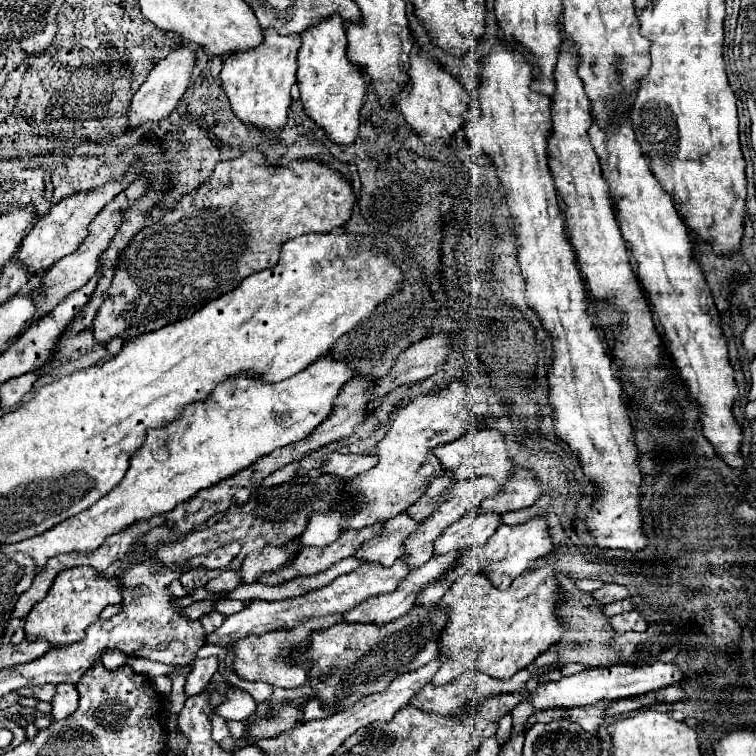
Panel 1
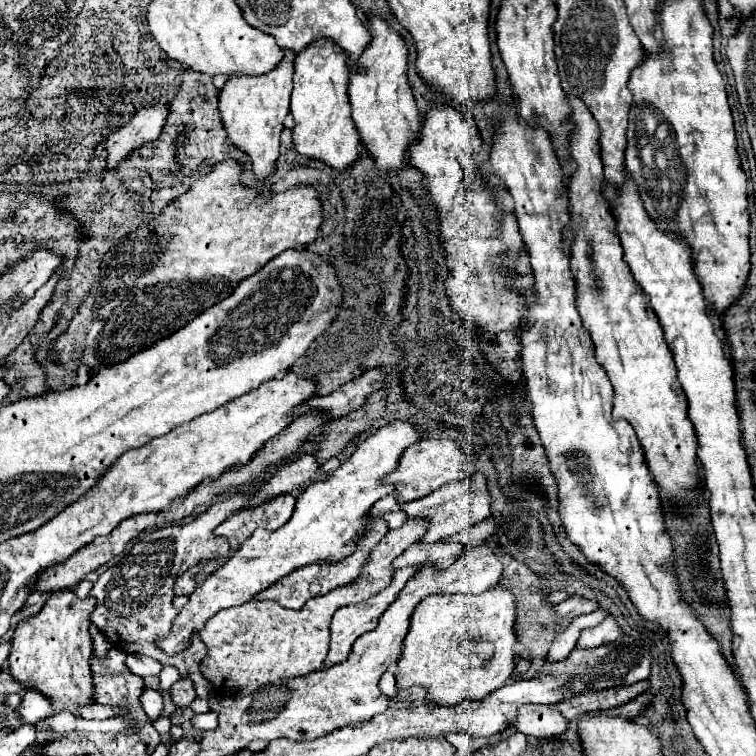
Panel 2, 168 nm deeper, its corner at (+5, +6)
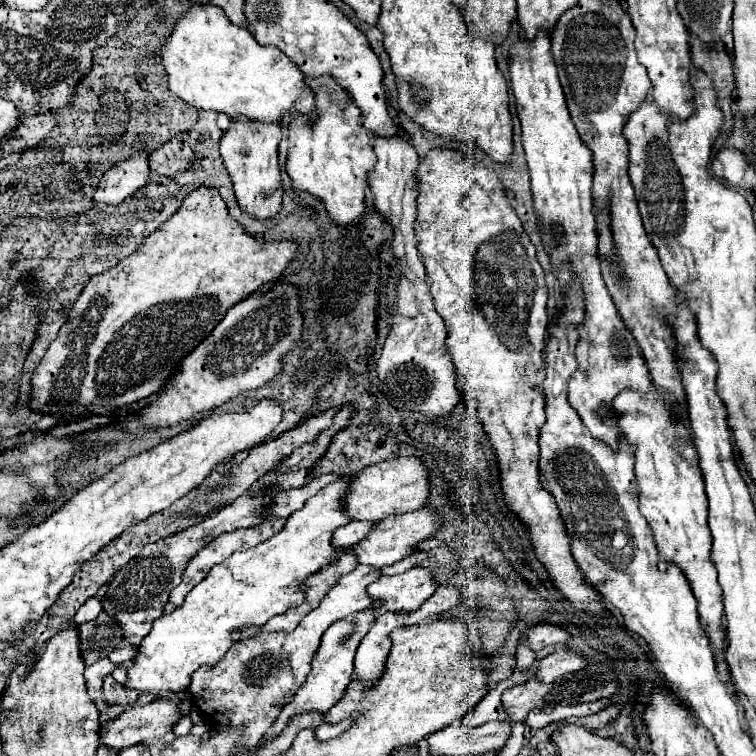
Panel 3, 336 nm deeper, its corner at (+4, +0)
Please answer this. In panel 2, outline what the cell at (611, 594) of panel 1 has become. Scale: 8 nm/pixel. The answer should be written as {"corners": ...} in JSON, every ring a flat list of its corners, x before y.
{"corners":[[570,596,568,600,560,602,556,606,556,610,560,612,562,618,576,618,580,614,588,614,588,612,594,612,598,608,598,602,596,600,588,600,584,596]]}

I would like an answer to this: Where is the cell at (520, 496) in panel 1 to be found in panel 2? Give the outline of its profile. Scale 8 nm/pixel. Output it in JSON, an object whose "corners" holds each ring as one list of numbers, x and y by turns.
{"corners":[[450,482,442,488,438,488,436,492,428,494,426,498,420,498,420,500,414,500,414,502,404,502,402,504,402,510,408,512,408,516,412,518,428,518,430,520,430,526,428,526,428,532,424,534,422,540,440,540,440,538,450,538,478,522,482,522,484,518,490,516,490,504,492,504,492,496,490,496,490,490,484,488,482,492,464,492,462,494,462,482]]}

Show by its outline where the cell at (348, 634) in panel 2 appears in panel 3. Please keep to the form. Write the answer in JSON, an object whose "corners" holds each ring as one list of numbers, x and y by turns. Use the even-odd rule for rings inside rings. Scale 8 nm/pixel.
{"corners":[[357,612,355,616,347,618,347,620,339,620,339,624,333,624,321,638,319,650,315,652,313,658,313,670,307,676,307,682,295,692,295,698,291,700,291,704,287,704,287,708,283,708,283,712,279,714,279,720,275,720,275,724,265,732,263,736,263,744,273,740,275,736,279,736,283,732,283,728,289,724,289,720,297,714,303,712,329,712,329,708,333,708,345,694,347,684,351,682,351,672,353,672,353,660,355,660,355,650,361,642,361,638,369,632,369,628,373,626,375,620,371,620,371,616,367,616,365,612],[355,620,359,620,359,636,351,636,351,640,347,640,347,644,343,644,343,638,347,638,347,632,351,630,351,624,355,624]]}

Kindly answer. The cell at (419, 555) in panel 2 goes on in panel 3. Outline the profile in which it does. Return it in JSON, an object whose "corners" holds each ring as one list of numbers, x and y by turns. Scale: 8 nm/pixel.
{"corners":[[411,568,403,574,379,578,367,588,367,594,371,596,373,604,381,602,379,608,375,608,375,618,387,614,387,612,399,612,409,614,417,610,433,592,437,584,431,584,431,572,425,568]]}

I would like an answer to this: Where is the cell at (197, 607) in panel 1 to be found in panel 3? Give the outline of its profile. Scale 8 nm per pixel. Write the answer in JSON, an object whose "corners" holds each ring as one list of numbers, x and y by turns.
{"corners":[[337,480,333,484,327,484,321,492,317,492,313,498,305,502,305,506,291,516,283,530,269,540,261,542,259,546,243,552,235,552,227,562,217,564,211,568,207,578,199,582,183,600,181,606,177,606,171,614,163,614,161,618,155,620,153,630,149,636,141,640,137,646,137,656,135,656,135,666,127,670,127,690,137,690,139,696,149,696,149,698,165,698,165,694,179,694,185,692,191,684,191,674,199,670,201,666,213,668,223,654,235,644,231,640,231,632,239,628,239,624,265,624,269,618,287,612,289,608,297,608,303,604,303,580,319,568,331,564,335,560,335,548,331,546,331,536,339,526,345,526,347,514,343,512,343,492,347,492,347,480]]}

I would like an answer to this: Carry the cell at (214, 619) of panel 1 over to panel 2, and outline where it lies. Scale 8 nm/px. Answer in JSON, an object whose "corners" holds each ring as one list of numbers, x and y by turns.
{"corners":[[410,518,404,522,404,526,390,530,372,550,372,558,366,564,366,570,362,570,362,574,354,580,358,586,350,582,346,586,334,588,324,596,310,598,300,610,284,608,274,600,248,602,244,606,220,610,200,630,200,638,208,646,208,656,202,662,204,676,214,684,214,690,222,692,222,696,242,698,264,684,278,684,322,668,328,654,330,618,334,612,342,606,366,600,368,596,384,590,396,572,392,562,410,544,418,542,426,530,426,518]]}

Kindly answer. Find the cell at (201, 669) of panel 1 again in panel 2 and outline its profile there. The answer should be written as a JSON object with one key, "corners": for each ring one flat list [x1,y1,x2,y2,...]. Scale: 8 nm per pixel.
{"corners":[[184,674,184,676,172,686,170,694,172,694,172,700,174,700,174,704,176,704,178,708,182,708,182,706,190,706,190,704,194,702,194,698,196,698,194,682,190,680,190,676]]}

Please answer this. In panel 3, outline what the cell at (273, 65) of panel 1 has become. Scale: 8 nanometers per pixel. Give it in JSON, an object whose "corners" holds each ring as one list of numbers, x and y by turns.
{"corners":[[231,120,229,132,221,138,221,160,231,176,237,204,243,212,257,220,271,220,281,210,281,172,277,164,277,146,283,128,279,124,259,124,249,120]]}

